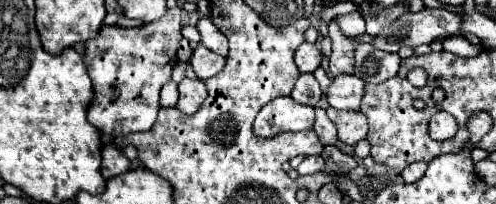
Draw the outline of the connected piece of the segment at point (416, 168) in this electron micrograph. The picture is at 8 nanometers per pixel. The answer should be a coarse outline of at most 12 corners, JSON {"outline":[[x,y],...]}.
{"outline":[[413,163],[401,173],[405,183],[425,175],[427,163]]}

